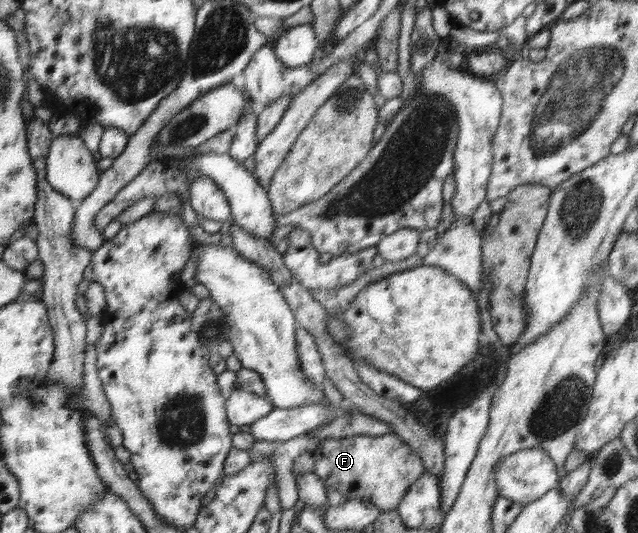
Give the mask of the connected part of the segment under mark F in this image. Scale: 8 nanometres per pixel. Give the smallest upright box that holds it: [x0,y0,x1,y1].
[312,432,426,513]

